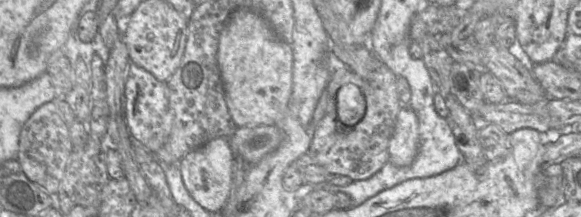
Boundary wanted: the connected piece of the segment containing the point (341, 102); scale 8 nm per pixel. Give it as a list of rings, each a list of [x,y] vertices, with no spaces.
[[[346,84],[336,93],[336,110],[339,120],[346,126],[354,126],[366,112],[366,100],[356,84]]]

